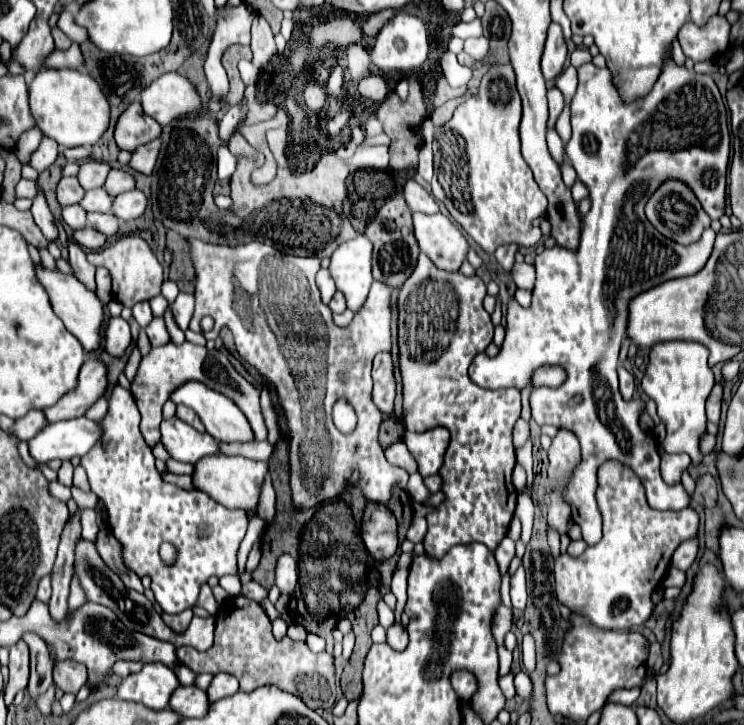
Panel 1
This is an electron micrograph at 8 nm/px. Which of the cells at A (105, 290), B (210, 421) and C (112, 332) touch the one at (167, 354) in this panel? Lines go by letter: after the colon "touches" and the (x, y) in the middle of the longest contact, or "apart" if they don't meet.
A: apart
B: touches (223, 395)
C: apart

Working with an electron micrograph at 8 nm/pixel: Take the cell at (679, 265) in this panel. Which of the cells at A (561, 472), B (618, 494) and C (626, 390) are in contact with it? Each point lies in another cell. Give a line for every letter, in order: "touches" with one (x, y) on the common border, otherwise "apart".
A: touches (578, 457)
B: touches (642, 490)
C: touches (619, 388)

